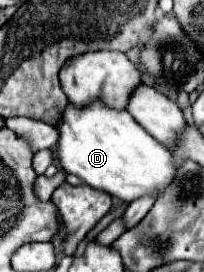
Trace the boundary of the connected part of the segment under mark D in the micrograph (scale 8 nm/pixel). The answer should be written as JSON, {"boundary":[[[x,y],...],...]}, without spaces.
{"boundary":[[[101,100],[83,108],[67,104],[55,128],[59,130],[55,152],[59,166],[123,202],[133,202],[145,194],[153,194],[153,190],[161,194],[173,182],[177,170],[175,158],[125,110],[113,110]]]}

